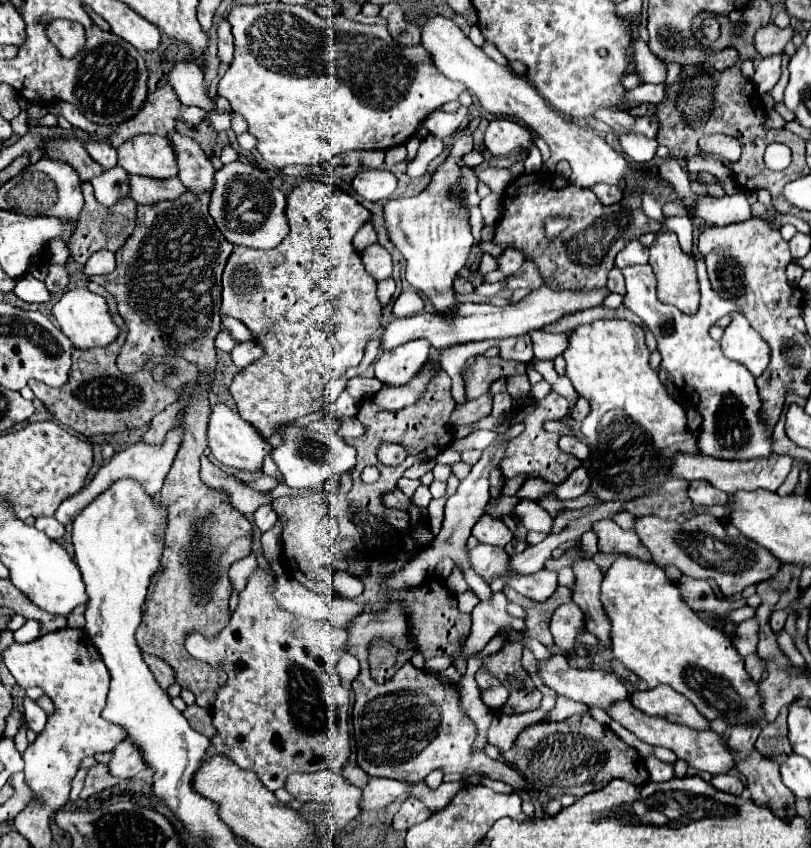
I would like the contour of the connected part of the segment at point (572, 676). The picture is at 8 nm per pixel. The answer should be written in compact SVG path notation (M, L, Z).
M556 653L556 655L552 655L546 661L538 661L538 675L544 681L544 685L550 687L550 689L554 689L558 695L566 695L568 699L586 703L588 707L606 709L614 701L628 699L628 689L622 685L622 681L614 673L596 671L596 669L588 669L588 671L576 669L576 667L572 667L568 663L568 659L566 659L564 653Z

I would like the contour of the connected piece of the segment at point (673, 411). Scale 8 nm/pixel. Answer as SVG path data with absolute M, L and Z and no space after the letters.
M620 319L578 325L562 353L566 377L592 407L582 423L592 453L588 459L592 487L588 491L598 493L602 501L642 495L652 483L666 483L674 453L698 453L696 435L686 425L686 411L666 393L648 365L648 355L642 329Z

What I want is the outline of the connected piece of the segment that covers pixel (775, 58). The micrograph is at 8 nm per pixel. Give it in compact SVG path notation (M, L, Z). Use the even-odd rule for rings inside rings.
M772 55L772 57L766 57L758 63L756 75L752 79L758 87L758 91L772 91L772 87L778 83L778 79L780 79L780 61L782 61L780 55Z

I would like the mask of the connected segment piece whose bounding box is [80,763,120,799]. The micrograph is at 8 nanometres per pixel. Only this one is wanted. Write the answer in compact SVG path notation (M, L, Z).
M98 763L98 765L94 765L94 767L88 769L86 781L84 781L84 789L82 789L80 797L82 797L82 799L88 799L90 795L104 791L104 789L116 785L118 781L120 781L120 779L114 779L114 777L106 771L106 765Z

